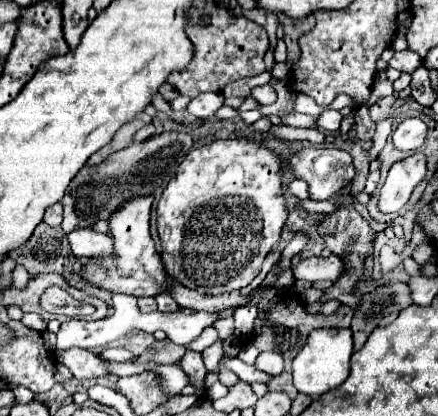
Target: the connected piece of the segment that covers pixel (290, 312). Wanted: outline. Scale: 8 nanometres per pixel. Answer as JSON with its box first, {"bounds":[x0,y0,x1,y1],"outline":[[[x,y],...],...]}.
{"bounds":[251,296,353,398],"outline":[[[283,296],[279,298],[277,302],[271,302],[271,300],[259,300],[257,304],[259,312],[265,312],[265,316],[261,318],[261,332],[259,334],[251,334],[251,344],[255,348],[259,348],[261,352],[265,350],[273,350],[273,352],[279,352],[285,360],[285,370],[279,374],[279,376],[273,376],[271,382],[267,384],[271,392],[285,392],[289,394],[289,398],[295,398],[297,396],[297,388],[293,386],[293,378],[291,378],[291,362],[295,358],[295,354],[299,354],[301,346],[305,344],[307,340],[307,334],[313,330],[313,328],[323,328],[323,326],[337,326],[337,328],[349,328],[351,324],[351,318],[353,318],[353,310],[349,306],[339,306],[333,314],[323,314],[323,312],[317,312],[317,314],[309,314],[307,308],[305,308],[305,302],[299,300],[297,296]]]}

